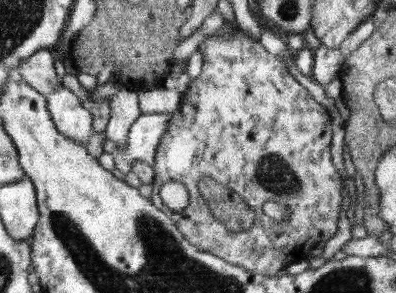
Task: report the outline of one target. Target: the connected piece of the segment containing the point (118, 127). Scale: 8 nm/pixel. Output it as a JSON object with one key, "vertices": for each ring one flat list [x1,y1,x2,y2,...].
{"vertices":[[120,87,120,93,108,97,106,101,110,101,110,119,104,133,118,149,122,149,128,141,130,125,142,115,138,107,138,89]]}

